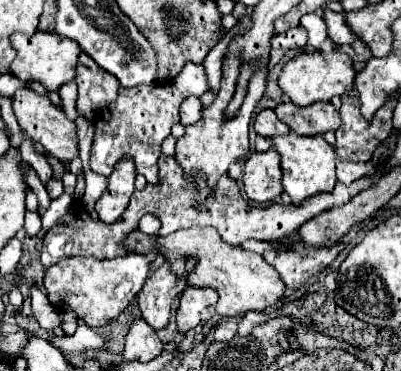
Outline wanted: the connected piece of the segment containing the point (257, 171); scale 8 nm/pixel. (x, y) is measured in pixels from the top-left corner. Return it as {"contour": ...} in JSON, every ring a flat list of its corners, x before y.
{"contour":[[269,148,267,152,253,152,243,168,243,190,253,202,273,202,281,196,281,168,279,154]]}

